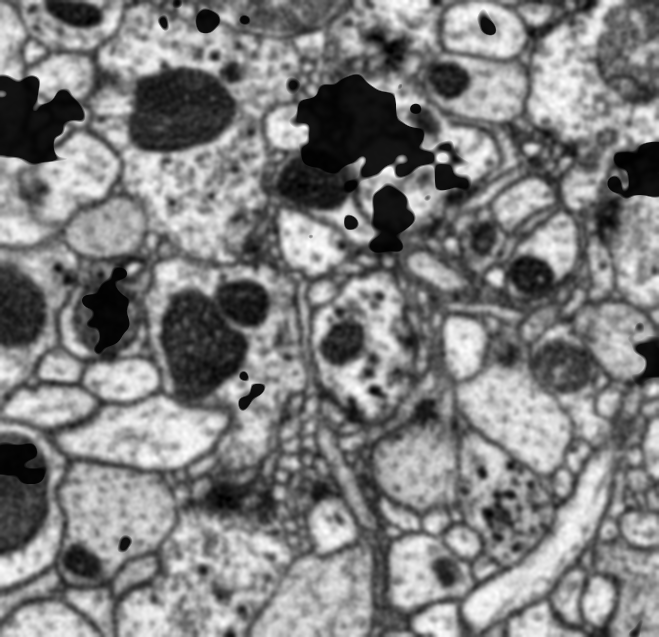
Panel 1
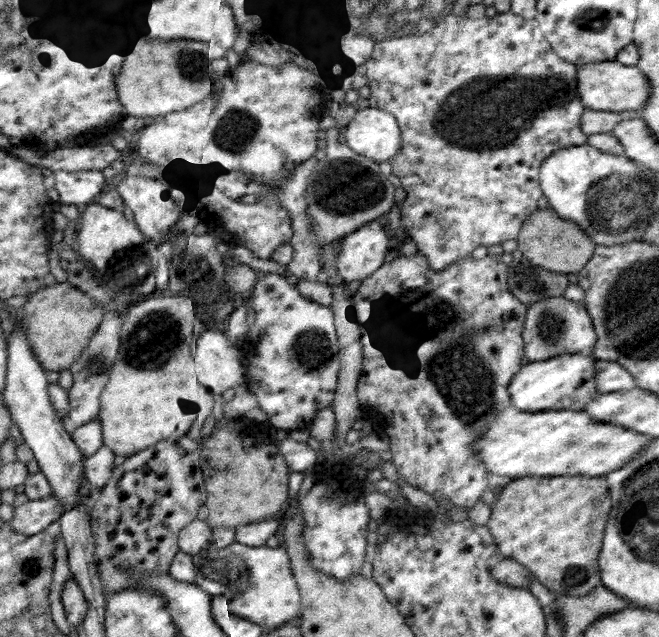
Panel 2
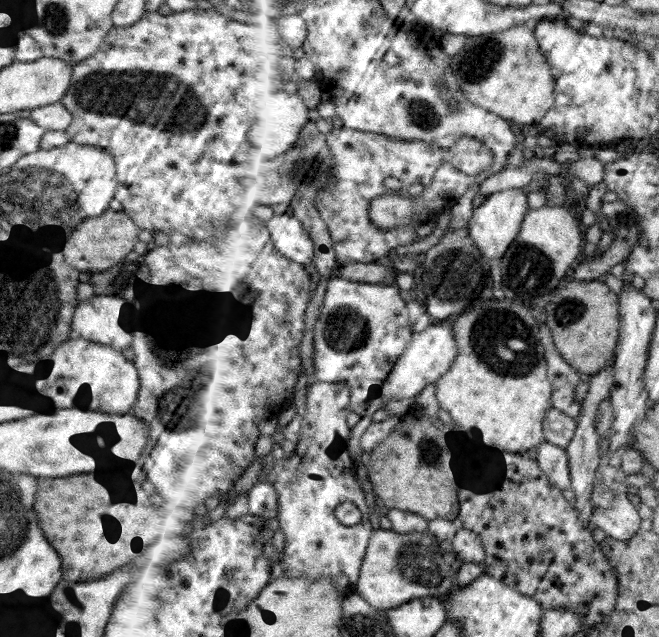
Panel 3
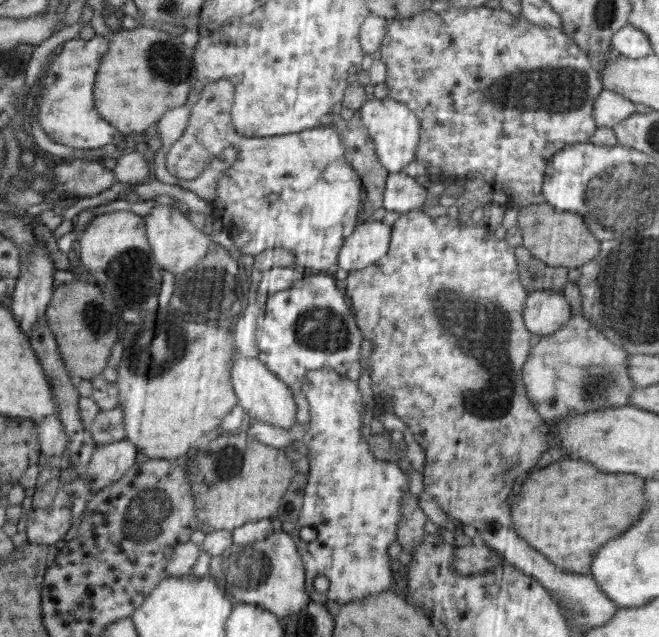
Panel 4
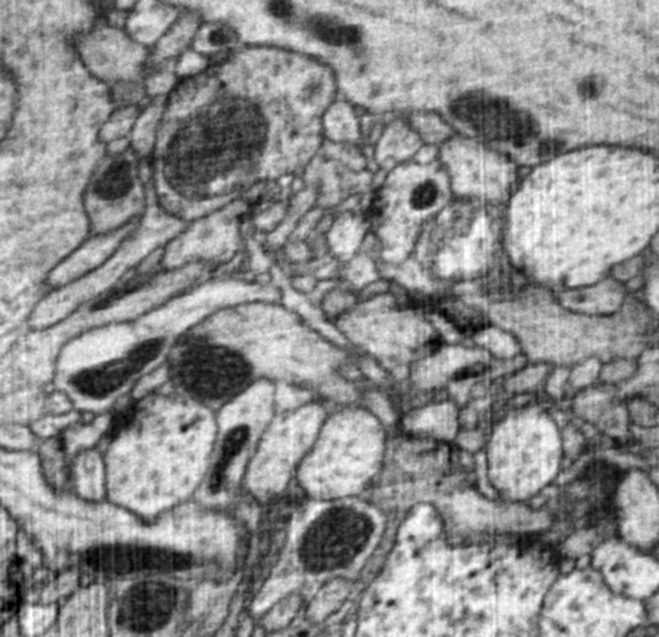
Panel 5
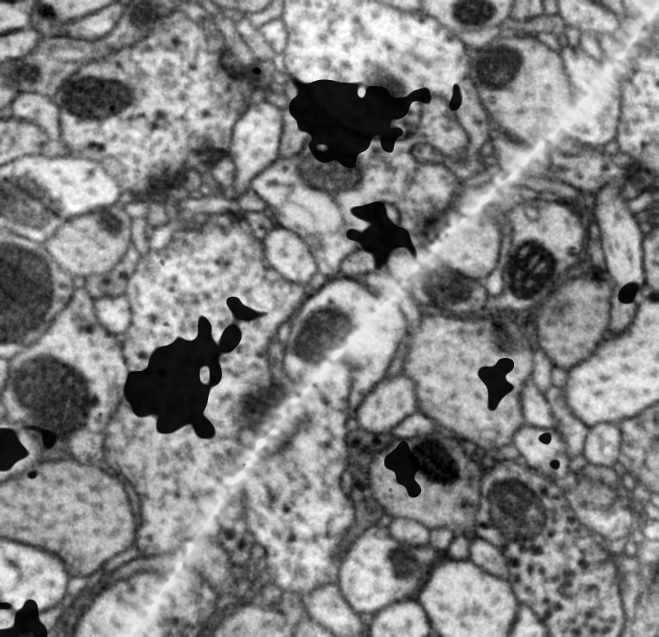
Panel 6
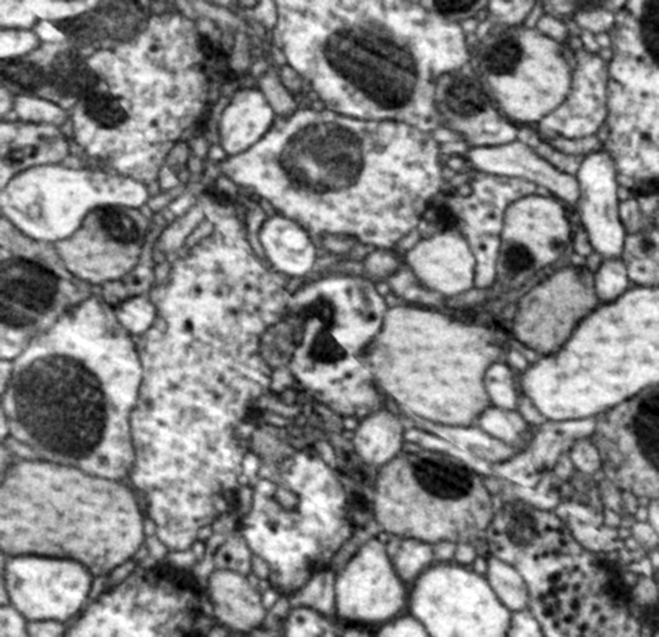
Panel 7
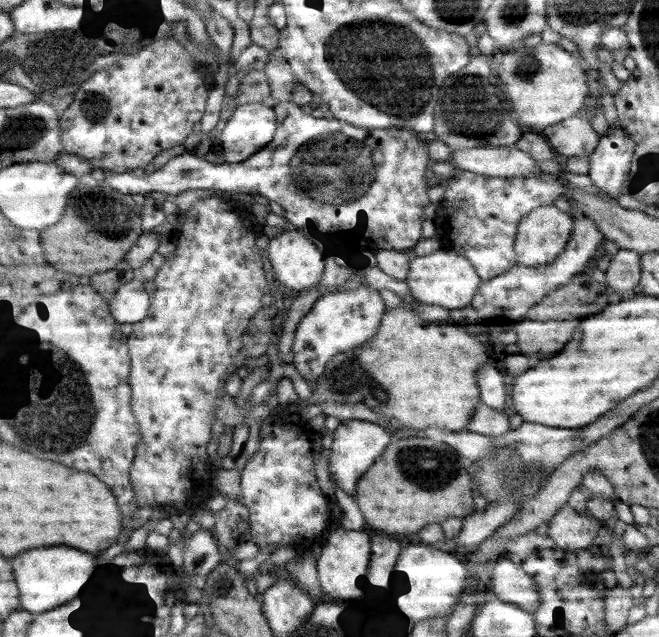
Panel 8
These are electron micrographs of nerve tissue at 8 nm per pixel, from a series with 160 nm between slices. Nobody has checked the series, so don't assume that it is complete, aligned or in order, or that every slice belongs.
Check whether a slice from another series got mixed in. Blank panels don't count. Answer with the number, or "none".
5

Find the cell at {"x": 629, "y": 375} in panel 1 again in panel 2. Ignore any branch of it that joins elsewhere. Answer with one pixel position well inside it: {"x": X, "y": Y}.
{"x": 59, "y": 320}

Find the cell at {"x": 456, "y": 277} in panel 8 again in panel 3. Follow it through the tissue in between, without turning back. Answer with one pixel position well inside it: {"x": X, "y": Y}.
{"x": 494, "y": 226}

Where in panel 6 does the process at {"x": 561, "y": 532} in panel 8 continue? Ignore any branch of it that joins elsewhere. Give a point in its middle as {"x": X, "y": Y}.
{"x": 597, "y": 496}

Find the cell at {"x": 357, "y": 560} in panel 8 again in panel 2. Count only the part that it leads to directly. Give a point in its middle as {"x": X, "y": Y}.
{"x": 257, "y": 583}

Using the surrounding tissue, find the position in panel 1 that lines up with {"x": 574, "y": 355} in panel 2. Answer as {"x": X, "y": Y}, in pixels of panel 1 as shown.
{"x": 84, "y": 346}

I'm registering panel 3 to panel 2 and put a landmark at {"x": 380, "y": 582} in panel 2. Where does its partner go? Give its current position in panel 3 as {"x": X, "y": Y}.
{"x": 279, "y": 567}

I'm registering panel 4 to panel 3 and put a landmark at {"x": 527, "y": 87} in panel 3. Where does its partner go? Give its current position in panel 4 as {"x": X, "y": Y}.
{"x": 132, "y": 93}

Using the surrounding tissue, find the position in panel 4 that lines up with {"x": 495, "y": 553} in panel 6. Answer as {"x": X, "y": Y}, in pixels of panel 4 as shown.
{"x": 168, "y": 558}

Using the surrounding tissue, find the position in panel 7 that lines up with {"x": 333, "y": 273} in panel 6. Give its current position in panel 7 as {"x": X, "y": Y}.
{"x": 327, "y": 257}

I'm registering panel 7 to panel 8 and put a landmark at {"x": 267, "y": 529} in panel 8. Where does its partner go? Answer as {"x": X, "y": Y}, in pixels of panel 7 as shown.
{"x": 278, "y": 539}

